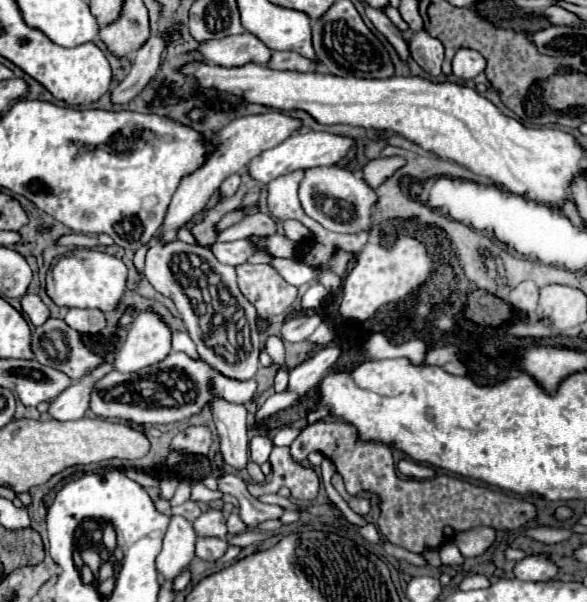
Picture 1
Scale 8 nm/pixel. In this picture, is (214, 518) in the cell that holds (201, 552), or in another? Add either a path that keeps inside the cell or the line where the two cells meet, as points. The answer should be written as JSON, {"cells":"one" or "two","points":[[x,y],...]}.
{"cells":"two","points":[[197,537],[211,536],[228,539]]}

